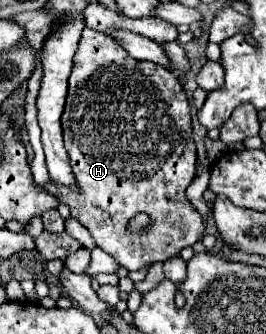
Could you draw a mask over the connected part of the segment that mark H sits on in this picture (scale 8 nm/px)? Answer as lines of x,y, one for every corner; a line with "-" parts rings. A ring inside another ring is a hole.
85,29
75,53
61,125
75,187
63,187
49,181
41,189
65,203
71,215
91,233
95,245
109,253
121,267
139,271
151,263
177,257
183,247
191,247
203,237
205,219
185,197
185,189
197,171
195,143
191,139
191,111
183,83
175,79
167,67
131,59
109,35
-
139,213
149,215
151,223
129,231
131,219

